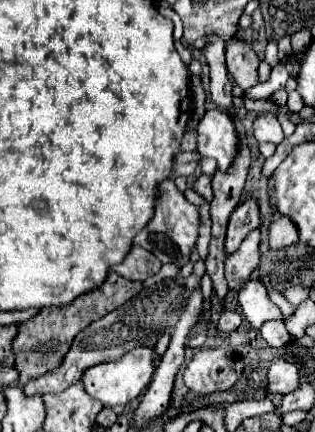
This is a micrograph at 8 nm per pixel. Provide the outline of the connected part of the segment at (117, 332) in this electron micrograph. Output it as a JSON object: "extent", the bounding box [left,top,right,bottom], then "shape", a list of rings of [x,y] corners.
{"extent":[23,261,205,395],"shape":[[[197,261],[193,273],[183,279],[181,275],[177,275],[175,279],[163,279],[159,283],[155,283],[153,287],[143,289],[139,295],[135,295],[133,299],[129,299],[127,303],[123,303],[123,307],[111,311],[109,315],[105,315],[103,319],[97,319],[95,323],[91,323],[87,329],[83,329],[71,343],[71,349],[67,351],[67,355],[63,357],[63,363],[47,373],[41,375],[39,379],[31,379],[31,383],[27,383],[23,387],[23,391],[27,395],[35,395],[35,393],[61,393],[67,387],[71,387],[73,383],[81,381],[81,375],[85,369],[99,365],[99,363],[107,363],[107,361],[115,361],[119,359],[123,353],[139,347],[139,345],[155,345],[159,335],[157,329],[167,327],[167,325],[175,325],[179,321],[179,315],[185,309],[187,297],[191,295],[191,291],[199,285],[201,277],[205,275],[205,263]]]}

